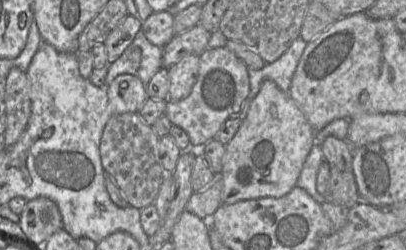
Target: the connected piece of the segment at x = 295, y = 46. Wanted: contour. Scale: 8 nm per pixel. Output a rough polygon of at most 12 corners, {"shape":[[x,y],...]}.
{"shape":[[299,36],[276,61],[248,68],[249,98],[263,82],[288,93],[307,42]]}

